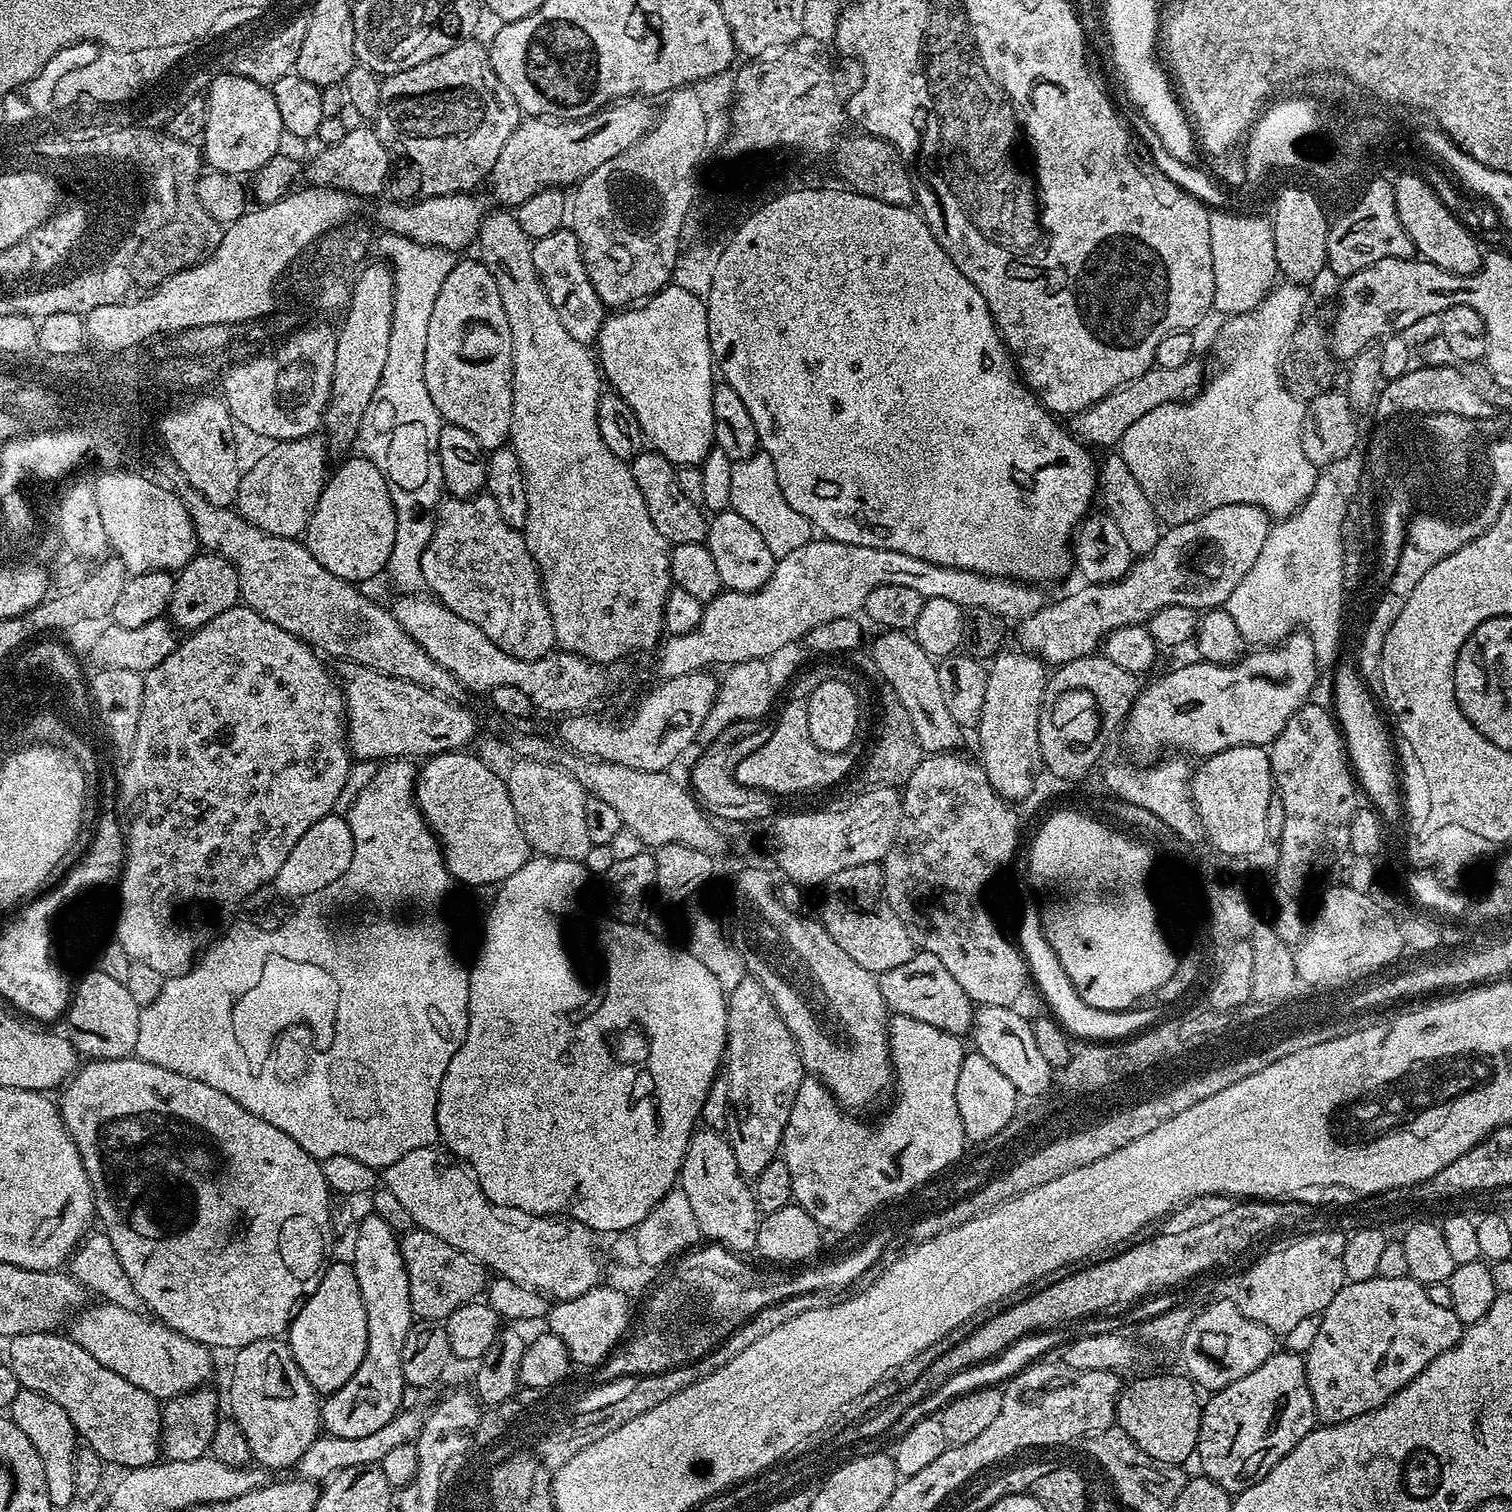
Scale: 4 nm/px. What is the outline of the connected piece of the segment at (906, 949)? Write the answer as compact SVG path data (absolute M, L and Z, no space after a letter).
M879 863L850 866L850 870L838 870L823 885L824 909L821 910L822 927L862 966L877 974L894 970L902 962L910 962L914 954L914 936L908 933L905 921L884 898L884 869Z

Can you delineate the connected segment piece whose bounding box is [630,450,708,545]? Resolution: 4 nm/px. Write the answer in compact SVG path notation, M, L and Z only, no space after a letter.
M645 450L630 461L630 467L634 482L638 482L638 490L642 490L642 498L646 498L646 510L650 510L654 527L658 534L662 534L662 538L668 540L669 545L707 541L708 520L701 505L690 502L690 498L686 498L686 494L678 490L677 465L671 464L660 452Z

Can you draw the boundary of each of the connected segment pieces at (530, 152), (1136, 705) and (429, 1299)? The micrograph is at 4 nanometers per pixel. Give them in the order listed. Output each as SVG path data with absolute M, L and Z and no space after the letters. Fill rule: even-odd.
M629 98L603 109L602 116L612 120L608 128L600 118L593 119L589 124L583 120L525 119L522 126L510 134L502 154L498 154L498 162L492 168L490 180L491 183L496 183L496 196L504 203L501 205L525 204L545 188L560 190L565 187L563 184L575 186L585 180L595 168L602 166L602 162L606 162L609 156L616 156L634 146L634 142L644 137L654 116L654 108L652 112L651 106L644 100L647 99ZM607 132L608 148L600 144Z
M1288 636L1285 640L1281 640L1279 644L1261 647L1259 650L1249 651L1243 658L1237 660L1235 664L1210 664L1207 662L1195 662L1196 664L1184 664L1181 668L1176 668L1173 672L1165 674L1161 680L1152 680L1141 687L1138 698L1132 704L1131 710L1128 712L1128 718L1122 725L1122 733L1124 732L1124 744L1132 751L1131 759L1139 762L1141 765L1147 766L1157 758L1163 757L1167 748L1173 748L1173 753L1188 754L1184 752L1193 752L1199 758L1207 758L1218 754L1222 750L1230 750L1234 746L1258 746L1264 748L1271 745L1272 741L1278 738L1278 734L1282 734L1282 726L1286 726L1286 722L1290 722L1290 718L1304 704L1309 703L1312 687L1316 684L1316 670L1318 671L1318 663L1314 648L1310 648L1309 637L1304 640L1296 640L1293 636Z
M413 1230L399 1237L400 1253L410 1286L410 1306L413 1317L422 1320L445 1321L454 1310L473 1303L485 1291L486 1269L472 1256L442 1242L429 1232Z

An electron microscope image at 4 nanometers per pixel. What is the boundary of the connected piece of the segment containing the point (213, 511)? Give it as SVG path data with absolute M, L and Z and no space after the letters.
M187 486L181 488L178 495L190 514L199 547L209 553L223 556L225 560L229 560L235 566L240 583L240 600L247 607L262 614L262 618L274 622L274 626L282 626L282 630L294 634L309 648L325 657L337 656L340 662L361 664L364 668L372 668L387 676L414 682L453 702L461 699L462 685L450 674L450 670L438 666L438 662L434 662L434 658L430 658L430 654L426 654L426 650L422 650L410 638L410 634L406 634L406 630L387 607L383 608L382 605L375 604L366 593L359 592L356 589L359 587L353 581L343 580L330 574L330 570L326 570L322 566L322 562L318 562L318 558L314 558L307 543L300 541L299 544L298 541L291 540L291 538L296 539L291 535L288 535L289 537L275 536L272 532L263 532L258 525L243 520L236 513L235 507L214 506L212 502L206 502L206 498L202 498L202 494L198 494L198 490Z

